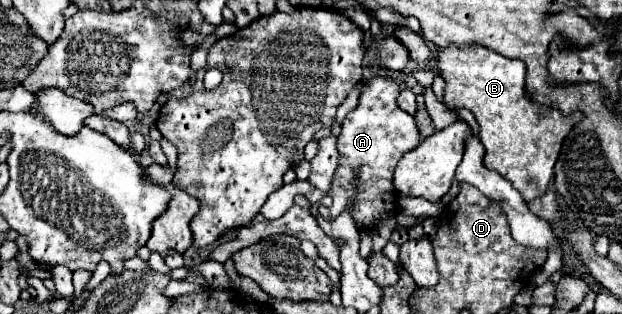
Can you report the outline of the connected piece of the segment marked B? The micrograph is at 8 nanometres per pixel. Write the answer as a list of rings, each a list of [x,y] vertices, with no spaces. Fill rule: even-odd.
[[[482,45],[444,47],[434,51],[436,67],[444,79],[444,105],[454,109],[468,109],[474,113],[480,127],[480,139],[486,147],[484,167],[498,171],[508,179],[524,201],[532,201],[546,193],[554,163],[562,149],[562,141],[570,129],[582,119],[580,113],[562,115],[546,105],[532,103],[524,97],[526,67],[518,59],[508,59]]]

